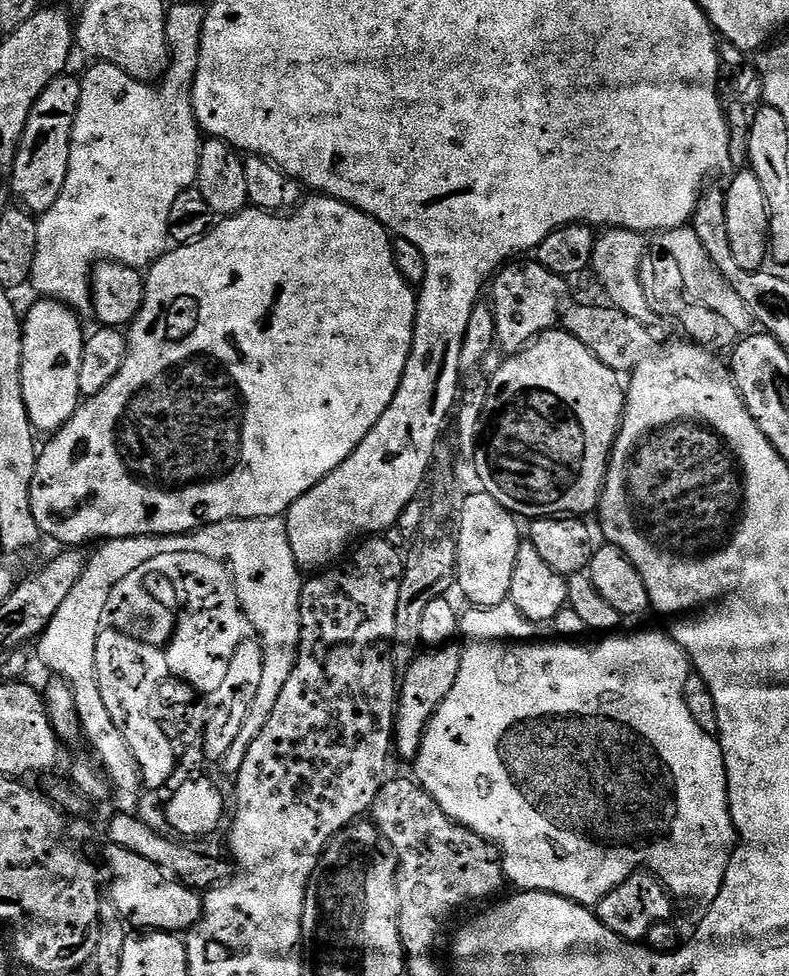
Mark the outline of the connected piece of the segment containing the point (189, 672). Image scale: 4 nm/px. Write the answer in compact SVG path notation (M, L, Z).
M185 553L184 558L166 558L166 577L178 596L175 630L164 654L170 674L199 695L215 695L226 682L230 662L248 634L249 622L240 609L236 584L223 561L204 554Z

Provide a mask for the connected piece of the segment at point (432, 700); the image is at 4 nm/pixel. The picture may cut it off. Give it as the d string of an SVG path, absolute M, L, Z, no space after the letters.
M456 646L424 650L403 669L398 680L396 720L392 723L392 743L397 757L400 755L408 762L415 761L430 718L438 710L438 706L442 706L446 694L450 694L454 681L458 678L460 653L461 649Z

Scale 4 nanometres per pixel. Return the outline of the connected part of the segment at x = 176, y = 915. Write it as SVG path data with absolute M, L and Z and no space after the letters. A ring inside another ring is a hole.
M113 847L111 851L108 864L112 867L112 885L106 892L126 925L136 930L184 934L199 922L204 902L197 889L162 878L162 870L154 862L146 862L130 850Z

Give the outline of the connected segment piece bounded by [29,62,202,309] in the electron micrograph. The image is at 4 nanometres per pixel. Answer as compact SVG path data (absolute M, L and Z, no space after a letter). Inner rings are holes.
M103 62L93 63L93 67L88 69L84 76L80 78L80 101L76 107L76 117L72 127L72 141L70 142L70 162L66 170L66 182L62 186L62 192L58 194L58 200L50 208L39 215L37 219L35 252L33 254L33 264L29 276L30 286L38 292L37 295L47 299L53 299L67 307L78 308L89 305L91 299L91 266L102 260L113 260L119 264L125 264L131 268L147 269L155 260L164 255L166 245L169 243L168 219L170 218L170 208L174 200L178 198L184 189L191 189L196 183L198 174L198 158L200 157L200 146L202 143L202 133L196 124L193 114L152 114L142 108L142 98L138 96L138 83L140 81L130 79L122 70L118 70L112 64Z

